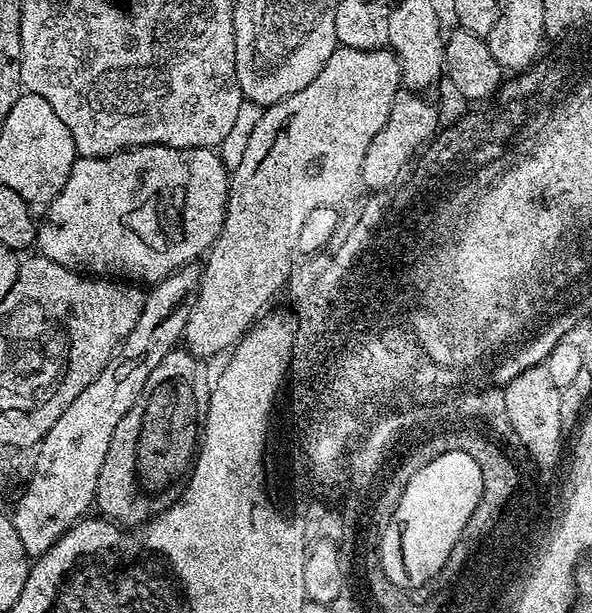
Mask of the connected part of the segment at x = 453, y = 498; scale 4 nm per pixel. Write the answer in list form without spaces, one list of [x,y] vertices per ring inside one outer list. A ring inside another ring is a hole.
[[[442,454],[440,460],[435,460],[429,469],[416,475],[416,481],[409,484],[408,497],[401,503],[401,513],[404,521],[388,531],[387,544],[384,553],[380,555],[380,569],[389,584],[396,584],[400,590],[420,588],[423,584],[430,585],[437,579],[439,572],[449,567],[448,548],[452,548],[452,540],[456,540],[456,532],[460,532],[460,524],[468,520],[468,512],[472,512],[472,504],[476,504],[478,491],[478,469],[468,455]]]

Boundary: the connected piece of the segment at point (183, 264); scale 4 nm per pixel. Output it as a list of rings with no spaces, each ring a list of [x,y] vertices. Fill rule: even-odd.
[[[147,144],[141,148],[128,148],[124,152],[115,152],[112,156],[85,156],[77,159],[70,170],[70,178],[66,186],[47,205],[48,220],[41,219],[38,224],[38,252],[39,255],[50,258],[76,272],[83,272],[101,278],[119,278],[124,282],[139,282],[144,286],[151,286],[165,280],[180,268],[187,268],[196,259],[203,257],[218,238],[224,225],[224,215],[228,205],[228,186],[230,183],[229,169],[225,168],[219,151],[211,148],[171,148],[161,144]]]

